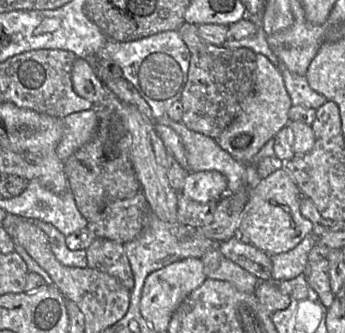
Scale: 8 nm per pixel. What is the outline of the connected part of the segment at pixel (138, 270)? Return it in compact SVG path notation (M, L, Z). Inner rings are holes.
M148 208L148 214L143 226L143 229L138 237L136 237L134 240L124 244L124 250L126 253L126 256L128 258L133 276L134 276L134 287L131 290L130 294L130 301L131 301L131 295L132 291L135 288L135 284L138 283L139 285L139 294L142 293L143 285L145 282L145 279L147 276L166 265L169 265L173 262L180 261L186 258L199 258L201 259L202 255L210 248L216 247L216 244L218 242L212 241L210 239L207 239L203 237L198 230L194 228L185 227L182 225L171 225L167 224L166 222L163 222L158 218L158 216Z

